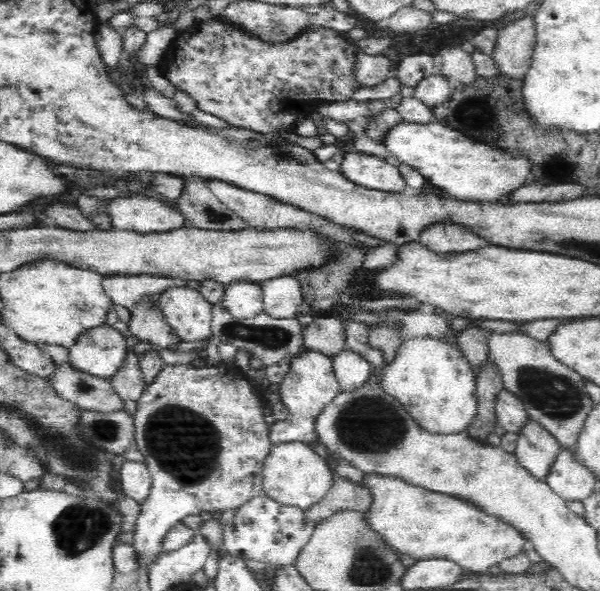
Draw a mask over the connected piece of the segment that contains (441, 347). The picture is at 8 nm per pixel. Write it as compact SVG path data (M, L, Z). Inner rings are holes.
M430 336L405 339L393 361L383 370L383 387L399 398L414 420L430 432L460 432L467 429L478 414L475 368L454 342Z

